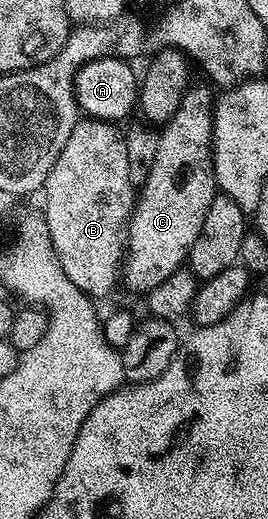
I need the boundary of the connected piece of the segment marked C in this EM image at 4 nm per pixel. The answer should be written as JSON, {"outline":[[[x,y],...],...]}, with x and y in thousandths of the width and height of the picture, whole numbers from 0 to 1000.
{"outline":[[[720,160],[668,198],[660,218],[593,249],[571,324],[493,403],[470,543],[478,536],[522,566],[552,565],[590,543],[690,514],[739,451],[754,451],[769,405],[784,405],[784,389],[813,374],[799,337],[799,183],[795,171],[761,162]]]}

